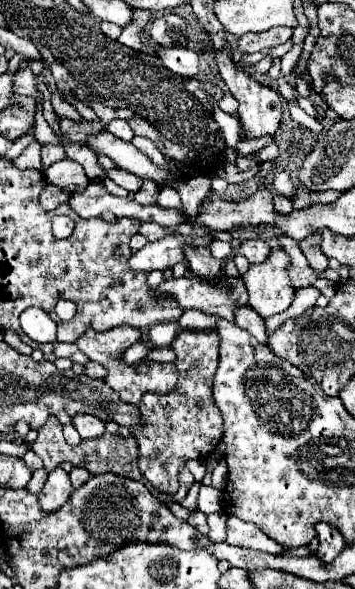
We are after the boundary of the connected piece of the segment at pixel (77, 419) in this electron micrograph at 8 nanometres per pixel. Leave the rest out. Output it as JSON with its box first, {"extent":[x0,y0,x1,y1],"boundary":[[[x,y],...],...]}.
{"extent":[72,414,104,440],"boundary":[[[74,414],[72,416],[72,424],[74,424],[74,428],[78,430],[78,434],[84,440],[98,438],[98,436],[104,434],[104,424],[98,418],[90,416],[90,414]]]}

